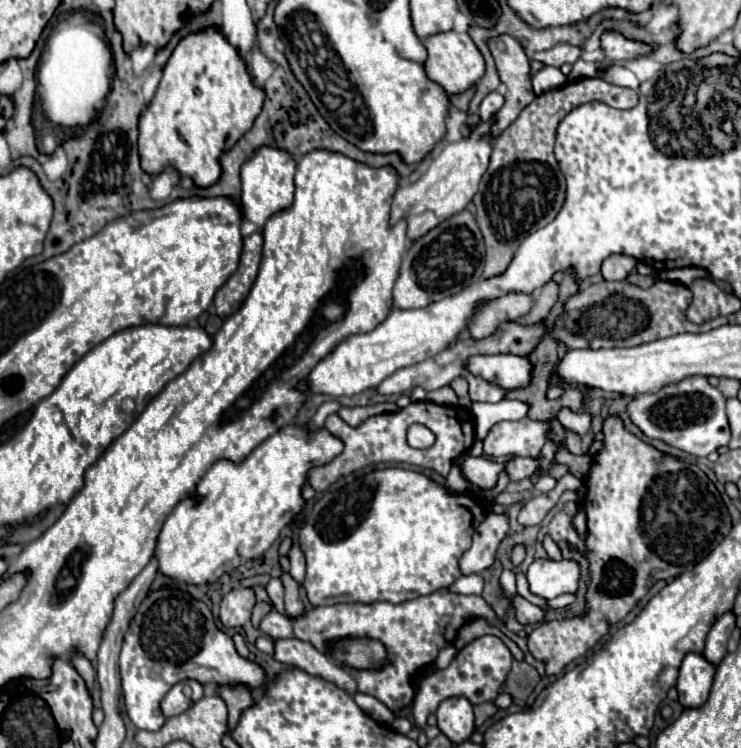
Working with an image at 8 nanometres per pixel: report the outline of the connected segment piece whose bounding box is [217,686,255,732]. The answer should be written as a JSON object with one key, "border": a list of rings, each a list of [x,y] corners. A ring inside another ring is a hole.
{"border":[[[219,686],[217,692],[229,708],[229,732],[231,732],[239,722],[239,714],[243,714],[243,710],[247,710],[247,706],[253,706],[255,700],[253,700],[251,692],[245,686],[237,686],[237,688]]]}

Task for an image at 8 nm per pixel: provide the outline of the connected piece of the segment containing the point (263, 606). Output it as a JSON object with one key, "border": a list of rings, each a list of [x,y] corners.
{"border":[[[259,602],[259,604],[255,604],[255,608],[253,608],[253,618],[251,618],[253,626],[257,628],[257,626],[259,626],[259,622],[263,620],[263,616],[265,616],[265,614],[269,614],[271,610],[273,610],[273,606],[271,606],[271,604],[267,604],[267,602]]]}

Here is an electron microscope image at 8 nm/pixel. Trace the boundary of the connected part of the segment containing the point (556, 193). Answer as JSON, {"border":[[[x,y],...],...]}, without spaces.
{"border":[[[583,78],[567,82],[565,86],[537,96],[525,106],[519,118],[493,142],[489,168],[473,198],[477,208],[477,224],[485,243],[483,278],[501,274],[519,246],[519,232],[531,232],[535,224],[551,222],[565,200],[565,180],[553,160],[553,134],[559,120],[575,106],[585,102],[605,102],[609,106],[633,108],[637,92],[607,84],[597,78]]]}

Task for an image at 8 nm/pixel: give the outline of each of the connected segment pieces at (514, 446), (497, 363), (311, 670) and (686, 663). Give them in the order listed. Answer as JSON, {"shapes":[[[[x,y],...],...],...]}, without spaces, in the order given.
{"shapes":[[[[523,418],[517,422],[497,422],[489,430],[489,438],[483,440],[483,450],[487,456],[537,456],[543,444],[547,442],[545,432],[547,424],[531,418]]],[[[475,354],[465,362],[465,368],[503,390],[527,388],[533,376],[533,362],[517,354]]],[[[297,638],[277,640],[273,658],[285,666],[295,666],[299,670],[307,670],[307,674],[315,674],[327,682],[333,682],[335,686],[347,690],[351,696],[357,694],[357,682],[353,676],[341,666],[335,666],[329,656],[315,650],[309,642]]],[[[687,654],[681,664],[677,682],[681,706],[703,706],[703,702],[707,702],[713,676],[715,668],[705,660],[703,654]]]]}

